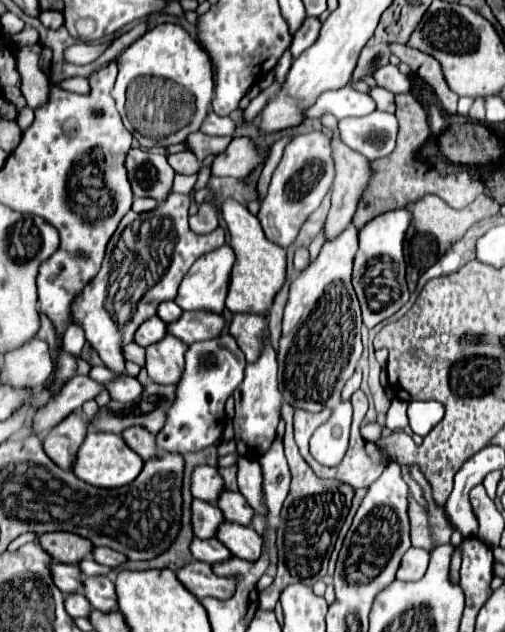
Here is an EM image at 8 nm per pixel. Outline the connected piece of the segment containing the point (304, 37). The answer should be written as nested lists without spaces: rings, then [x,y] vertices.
[[[306,17],[304,23],[300,25],[300,29],[294,33],[294,39],[290,45],[292,59],[296,59],[302,51],[306,51],[316,41],[318,33],[320,33],[320,21],[316,17]]]

